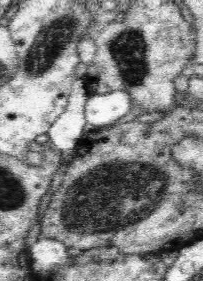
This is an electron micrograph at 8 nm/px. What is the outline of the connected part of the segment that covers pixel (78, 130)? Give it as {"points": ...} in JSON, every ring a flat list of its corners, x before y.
{"points":[[86,77,74,80,66,109,47,132,56,149,62,152,63,163,75,157,77,146,86,127,85,105,90,97]]}

